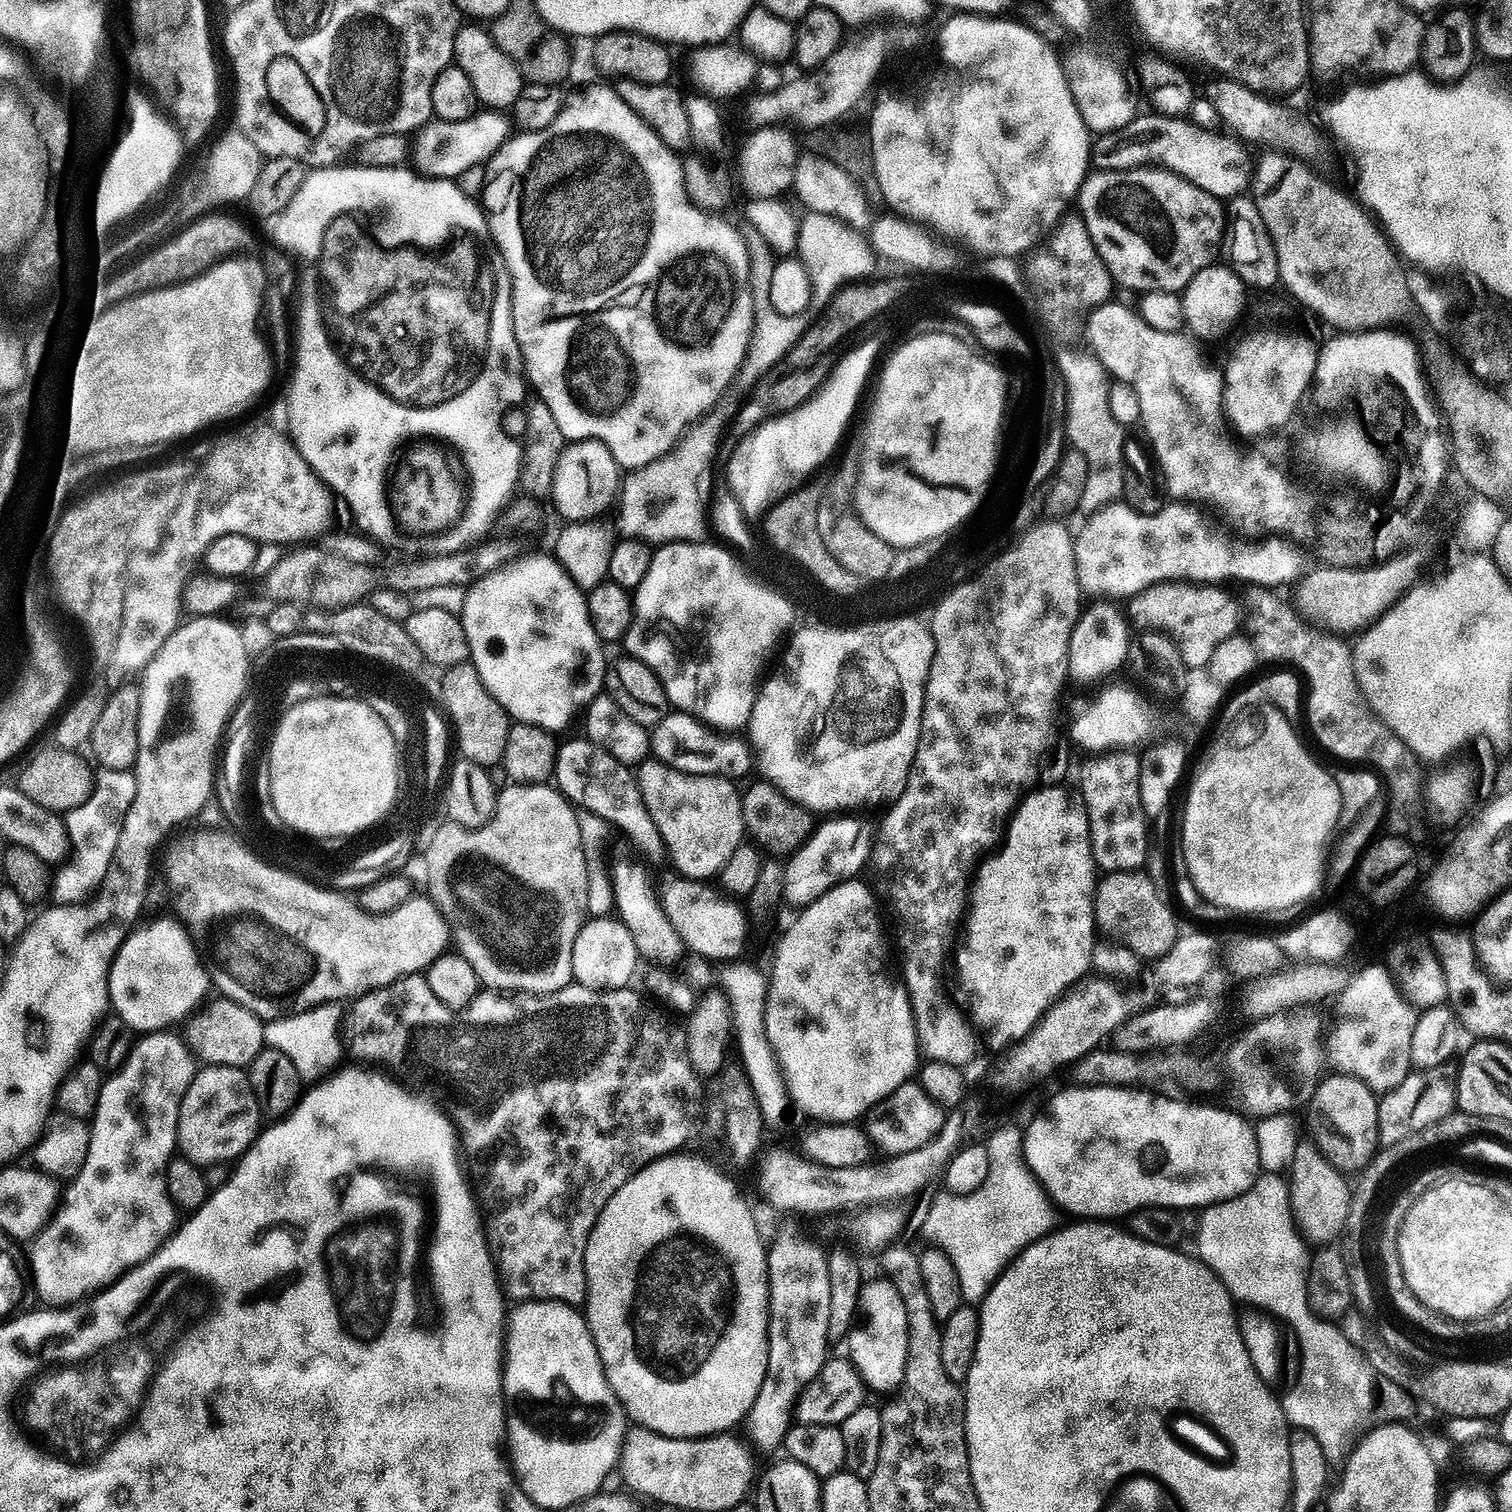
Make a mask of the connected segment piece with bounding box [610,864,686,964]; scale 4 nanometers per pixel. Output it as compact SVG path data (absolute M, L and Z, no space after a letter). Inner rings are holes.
M618 864L611 867L610 879L615 915L633 935L639 955L645 961L653 960L656 964L676 964L686 956L682 938L678 938L678 930L670 926L670 919L663 912L657 889L652 889L648 881L647 870L640 864Z

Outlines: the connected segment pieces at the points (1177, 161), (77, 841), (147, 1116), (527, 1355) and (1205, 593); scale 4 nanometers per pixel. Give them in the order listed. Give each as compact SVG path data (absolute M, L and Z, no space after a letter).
M1159 114L1147 115L1137 115L1136 119L1122 126L1117 132L1099 133L1090 148L1091 163L1102 172L1121 172L1127 168L1159 166L1170 172L1177 172L1182 178L1194 182L1194 186L1221 198L1236 198L1249 191L1254 175L1254 160L1253 157L1248 157L1247 150L1249 149L1245 141L1220 130L1199 128L1188 118Z
M101 769L95 777L93 791L82 806L65 813L64 819L74 856L68 866L63 865L52 878L51 901L57 904L83 903L99 889L106 873L112 867L113 850L121 833L125 814L129 812L137 789L135 773L129 769Z
M161 1030L159 1032L150 1032L141 1035L139 1039L133 1043L132 1048L128 1052L128 1057L124 1059L123 1064L105 1079L102 1090L98 1094L98 1102L96 1110L90 1120L90 1146L88 1147L88 1157L77 1176L71 1177L72 1184L65 1189L62 1205L59 1207L57 1214L49 1221L47 1227L31 1241L32 1248L32 1280L36 1283L36 1292L47 1303L52 1306L76 1306L81 1302L83 1296L91 1297L93 1294L103 1289L111 1288L124 1273L136 1267L137 1264L149 1260L165 1243L169 1236L175 1233L178 1227L178 1209L173 1204L170 1194L166 1190L166 1170L168 1163L174 1158L178 1145L176 1142L176 1123L178 1122L178 1110L182 1106L182 1098L186 1094L186 1090L190 1086L190 1082L196 1076L198 1071L198 1061L192 1055L192 1049L188 1047L183 1039L180 1040L175 1036L175 1031Z
M525 1300L506 1316L502 1395L507 1401L504 1430L512 1471L534 1503L545 1510L566 1510L602 1489L602 1478L617 1467L626 1431L626 1413L609 1386L594 1338L583 1315L560 1300Z
M1203 582L1155 584L1131 597L1126 612L1133 621L1141 620L1149 629L1164 632L1175 640L1185 665L1201 666L1202 659L1214 652L1218 642L1237 635L1242 624L1242 608L1237 597L1220 588L1223 587Z

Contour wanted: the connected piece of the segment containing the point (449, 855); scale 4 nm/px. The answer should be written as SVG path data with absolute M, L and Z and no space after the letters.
M508 782L499 789L496 797L496 812L480 828L463 828L461 824L444 822L444 825L432 832L424 852L424 868L428 871L427 895L435 902L437 910L444 916L448 924L451 943L460 956L466 957L470 966L474 966L474 974L478 974L481 985L485 989L495 990L501 994L527 994L545 996L557 992L573 983L571 956L574 954L574 942L579 930L589 915L587 910L588 874L587 854L584 852L582 834L580 833L580 816L572 801L551 783L517 783Z

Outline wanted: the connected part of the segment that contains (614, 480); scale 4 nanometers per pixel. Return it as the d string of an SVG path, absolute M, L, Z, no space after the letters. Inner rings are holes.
M574 440L565 447L563 454L558 458L558 466L554 466L554 482L550 503L556 507L556 512L561 516L561 521L575 522L577 520L595 520L612 502L617 499L622 487L622 469L617 464L614 454L602 442L597 440Z

